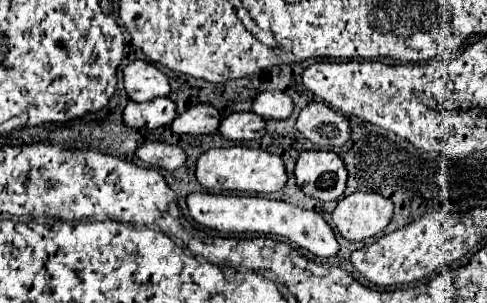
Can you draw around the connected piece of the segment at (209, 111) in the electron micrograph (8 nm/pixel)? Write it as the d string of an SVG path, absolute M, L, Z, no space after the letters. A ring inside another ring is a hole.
M192 105L182 115L178 115L170 123L172 133L186 133L186 135L208 135L216 133L220 125L220 113L212 105Z

